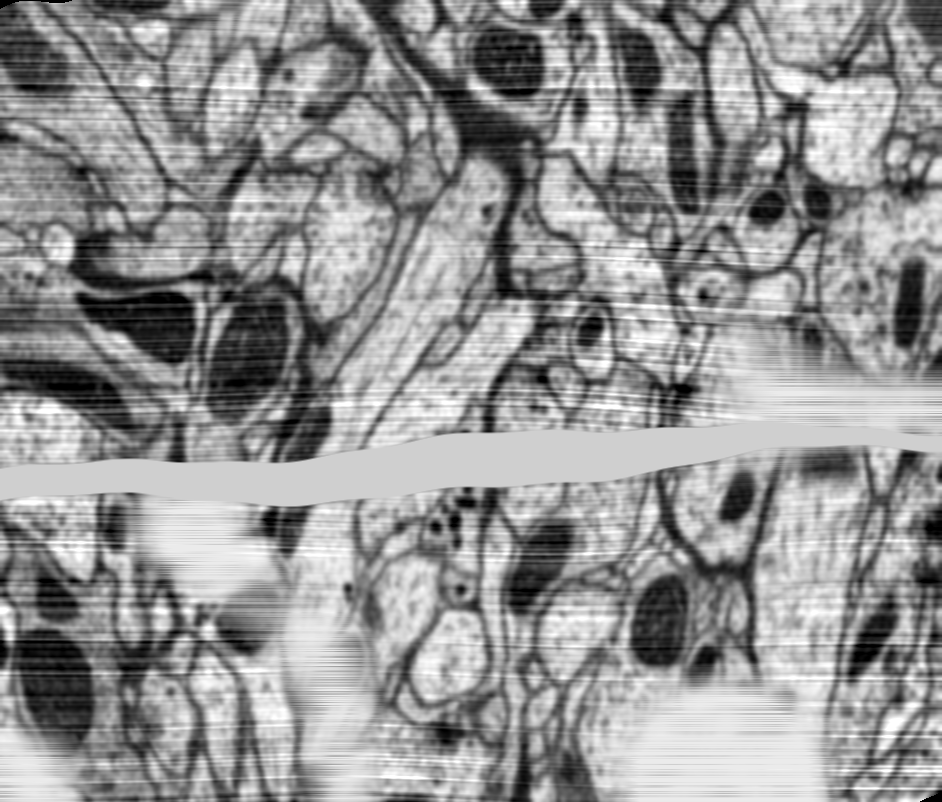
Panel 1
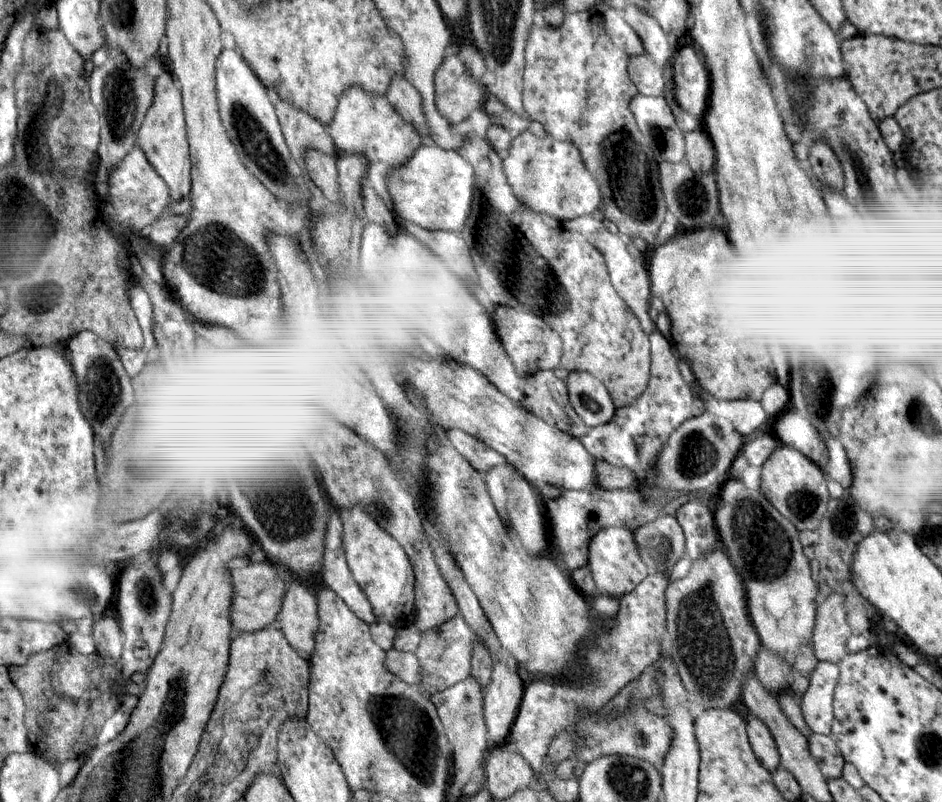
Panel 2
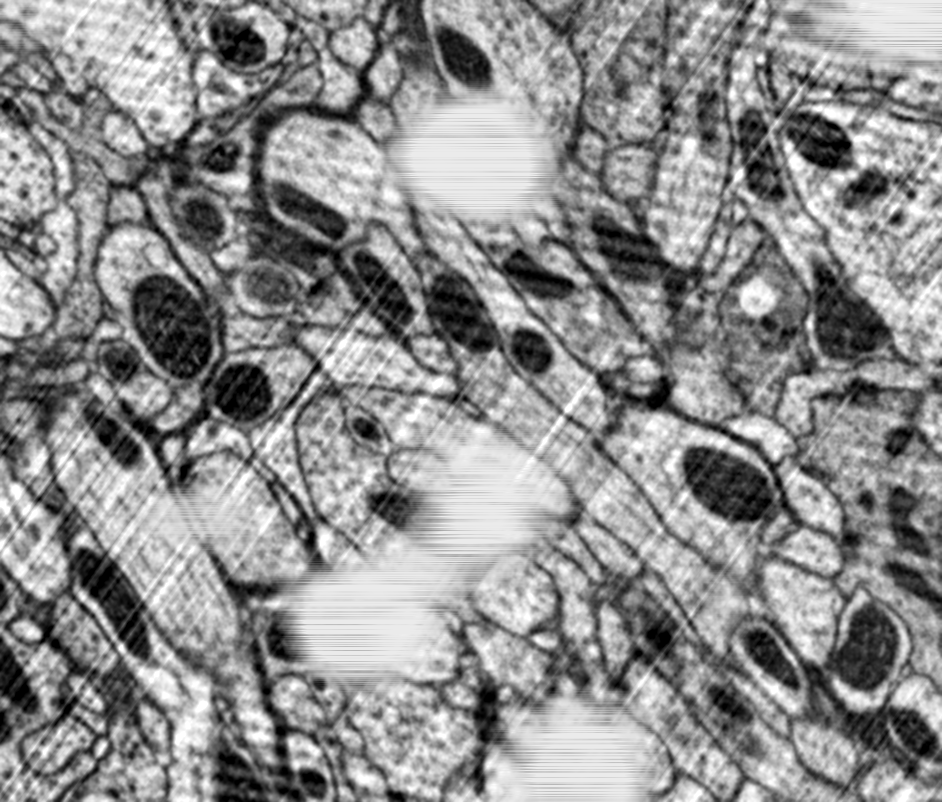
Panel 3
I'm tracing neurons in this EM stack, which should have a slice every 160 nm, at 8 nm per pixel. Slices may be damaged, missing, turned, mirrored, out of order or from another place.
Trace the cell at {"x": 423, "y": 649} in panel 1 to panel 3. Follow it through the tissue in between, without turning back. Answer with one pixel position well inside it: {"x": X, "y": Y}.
{"x": 513, "y": 594}

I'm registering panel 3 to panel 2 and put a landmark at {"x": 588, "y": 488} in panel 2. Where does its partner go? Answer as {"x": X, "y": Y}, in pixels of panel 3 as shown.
{"x": 340, "y": 337}

